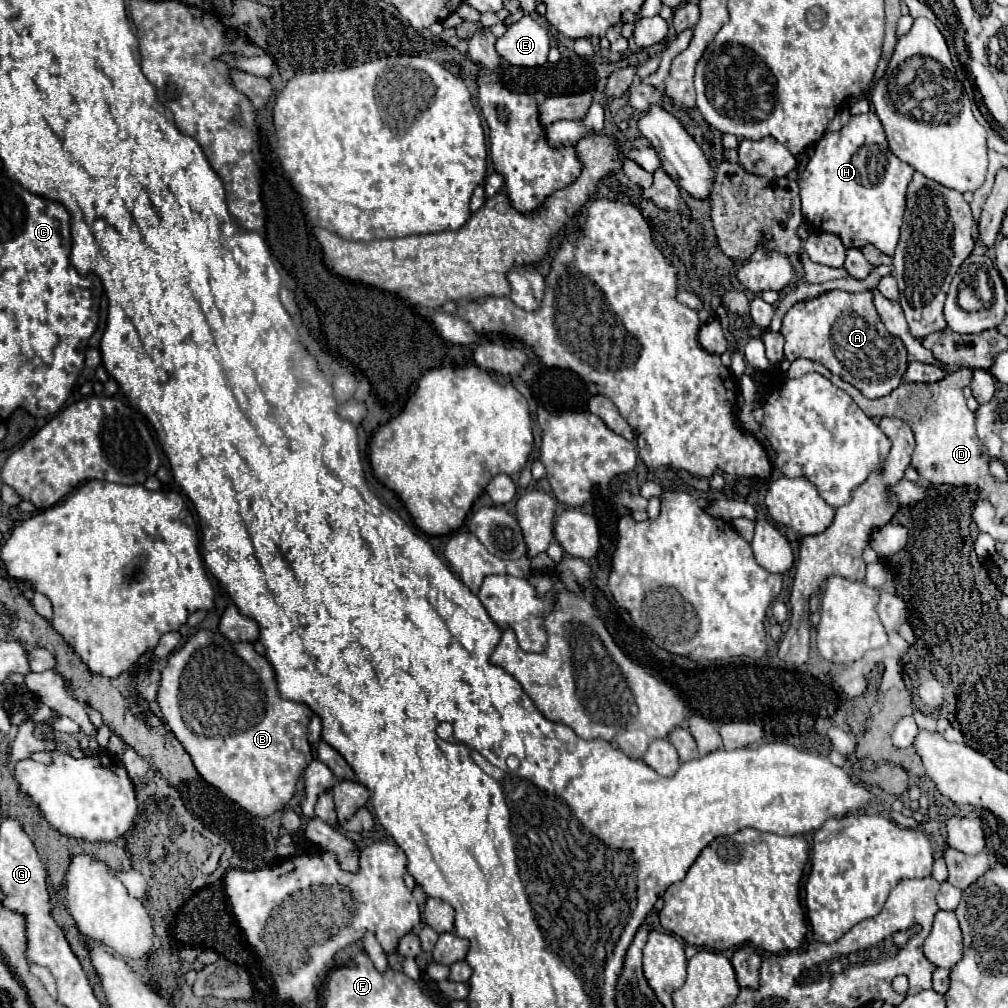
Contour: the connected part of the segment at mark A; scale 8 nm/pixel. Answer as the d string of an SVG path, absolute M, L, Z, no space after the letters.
M831 290L813 300L799 302L785 314L781 334L789 362L809 358L825 368L827 364L835 364L837 370L833 368L833 372L859 388L867 398L891 394L901 384L901 376L907 368L907 348L881 322L871 290L861 294Z

